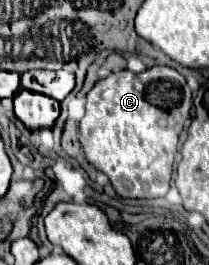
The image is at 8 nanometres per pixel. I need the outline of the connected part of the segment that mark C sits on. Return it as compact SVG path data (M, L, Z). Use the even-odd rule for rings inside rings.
M153 66L141 74L129 70L113 72L87 94L85 116L79 124L79 142L89 164L107 174L119 196L159 198L169 190L171 164L189 110L191 90L177 70Z

